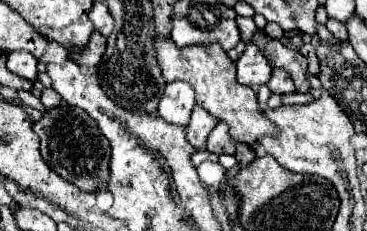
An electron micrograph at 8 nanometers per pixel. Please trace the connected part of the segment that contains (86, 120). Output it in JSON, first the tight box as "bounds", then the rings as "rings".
{"bounds":[34,106,110,192],"rings":[[[64,106],[46,110],[42,120],[34,122],[34,132],[40,138],[40,152],[44,162],[60,174],[64,180],[72,182],[74,186],[86,190],[86,192],[96,192],[102,188],[108,180],[108,160],[110,160],[110,144],[108,140],[100,134],[96,122],[80,108]]]}

